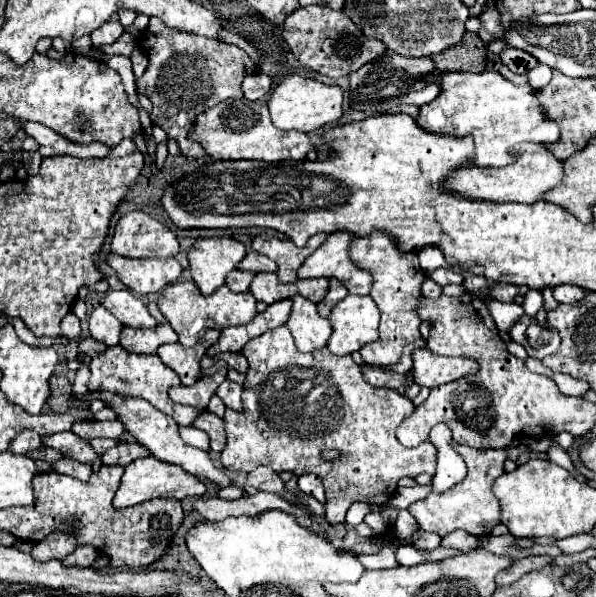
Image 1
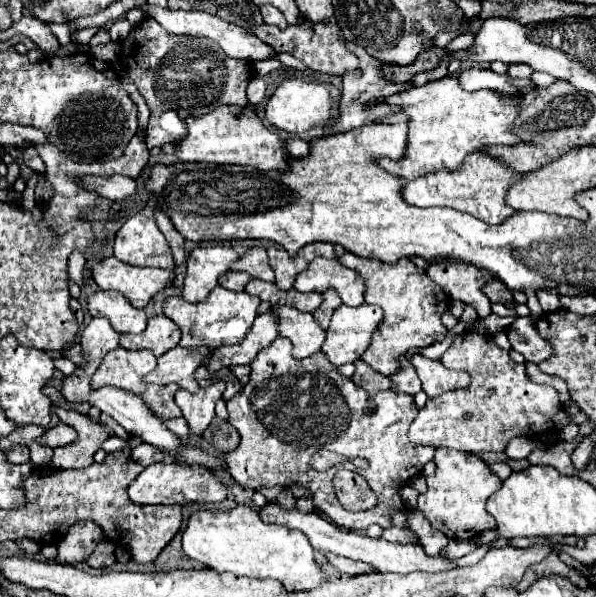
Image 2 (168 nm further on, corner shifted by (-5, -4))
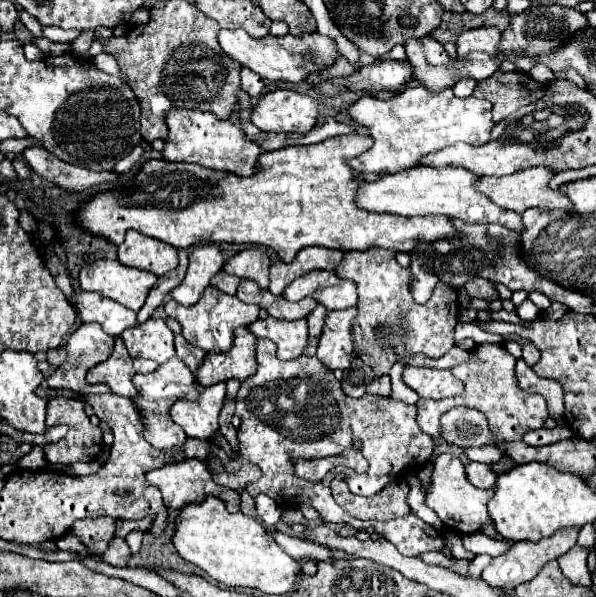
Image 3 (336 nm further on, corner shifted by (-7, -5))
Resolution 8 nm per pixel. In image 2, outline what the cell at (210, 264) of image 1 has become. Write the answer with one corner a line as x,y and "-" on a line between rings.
206,245
190,251
182,297
194,303
204,301
234,261
238,261
238,253
226,245

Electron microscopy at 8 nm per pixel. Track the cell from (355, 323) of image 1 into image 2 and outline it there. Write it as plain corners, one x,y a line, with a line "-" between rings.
340,305
332,315
322,351
338,367
344,363
354,363
368,349
372,335
380,323
382,309
376,305

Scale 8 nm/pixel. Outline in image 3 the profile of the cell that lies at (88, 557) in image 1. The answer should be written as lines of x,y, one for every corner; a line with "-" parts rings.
112,538
108,550
102,554
104,562
112,564
112,566
126,566
128,558
130,558
130,548
126,544
124,538

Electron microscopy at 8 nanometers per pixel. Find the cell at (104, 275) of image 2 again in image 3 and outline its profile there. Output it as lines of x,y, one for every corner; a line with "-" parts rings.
96,260
80,270
80,288
98,292
134,312
138,312
158,280
156,274
128,268
118,260

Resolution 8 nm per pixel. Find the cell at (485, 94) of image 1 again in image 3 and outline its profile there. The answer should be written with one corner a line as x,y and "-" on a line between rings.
410,86
390,100
362,96
348,108
348,114
354,122
370,130
374,146
362,156
348,160
348,166
358,172
362,168
364,172
396,174
414,168
422,156
456,142
466,142
472,146
486,144
492,130
490,108
492,104
488,100
478,100
474,96
456,98
450,88
440,94
432,94
422,86

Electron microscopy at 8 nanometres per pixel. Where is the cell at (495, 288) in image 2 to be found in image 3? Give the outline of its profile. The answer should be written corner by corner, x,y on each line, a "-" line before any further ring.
470,278
466,284
464,284
464,290
470,294
470,296
476,296
476,298
482,298
482,300
494,300
498,298
498,292
494,288
492,282
484,280
484,278

